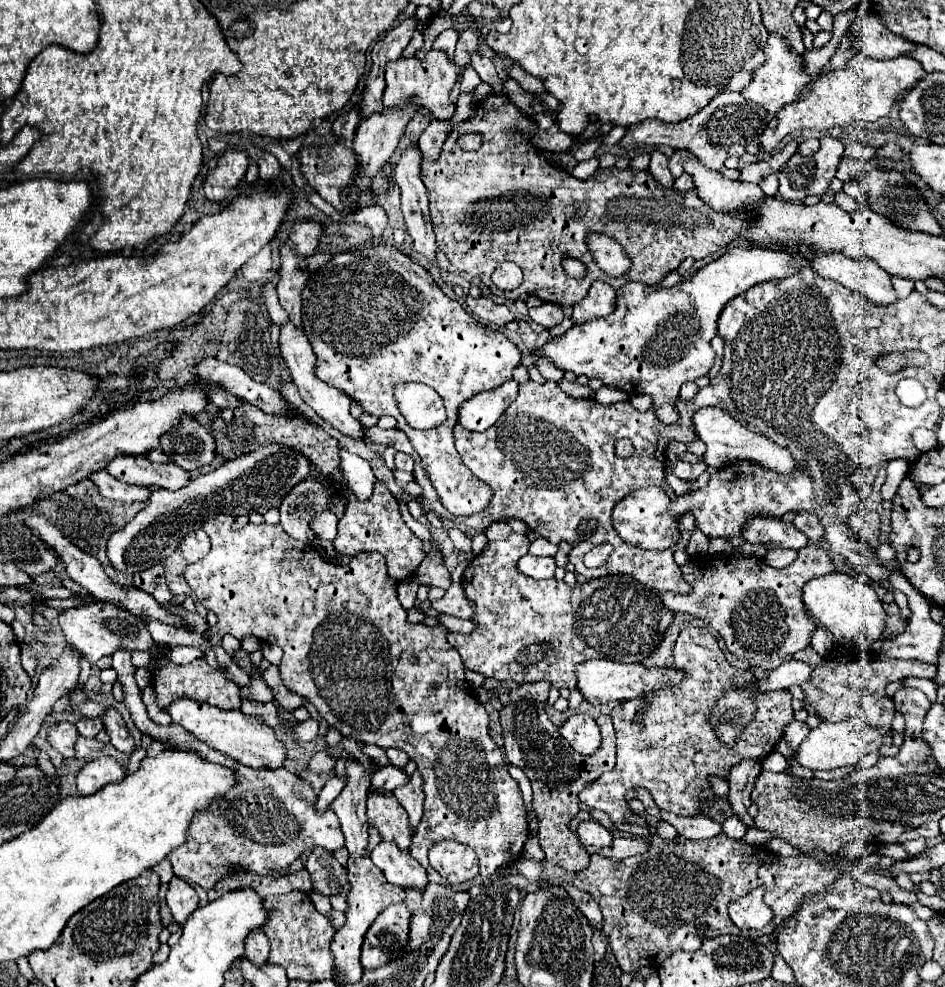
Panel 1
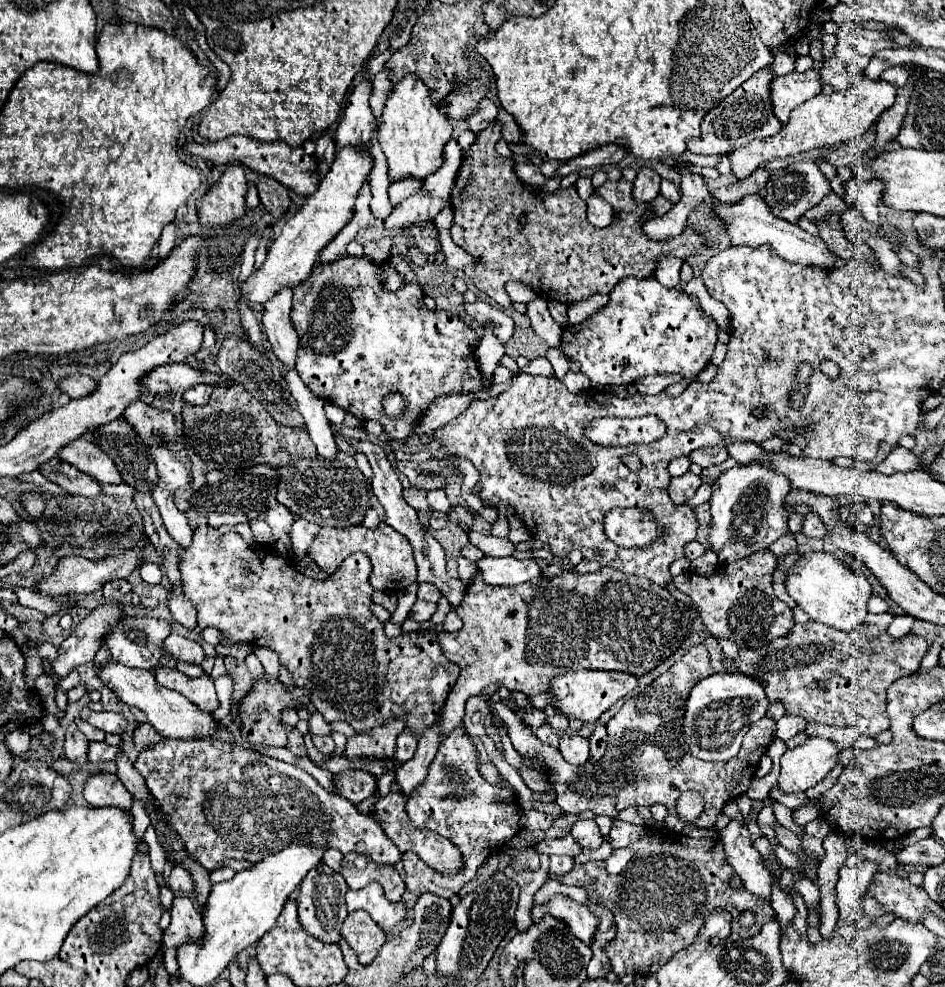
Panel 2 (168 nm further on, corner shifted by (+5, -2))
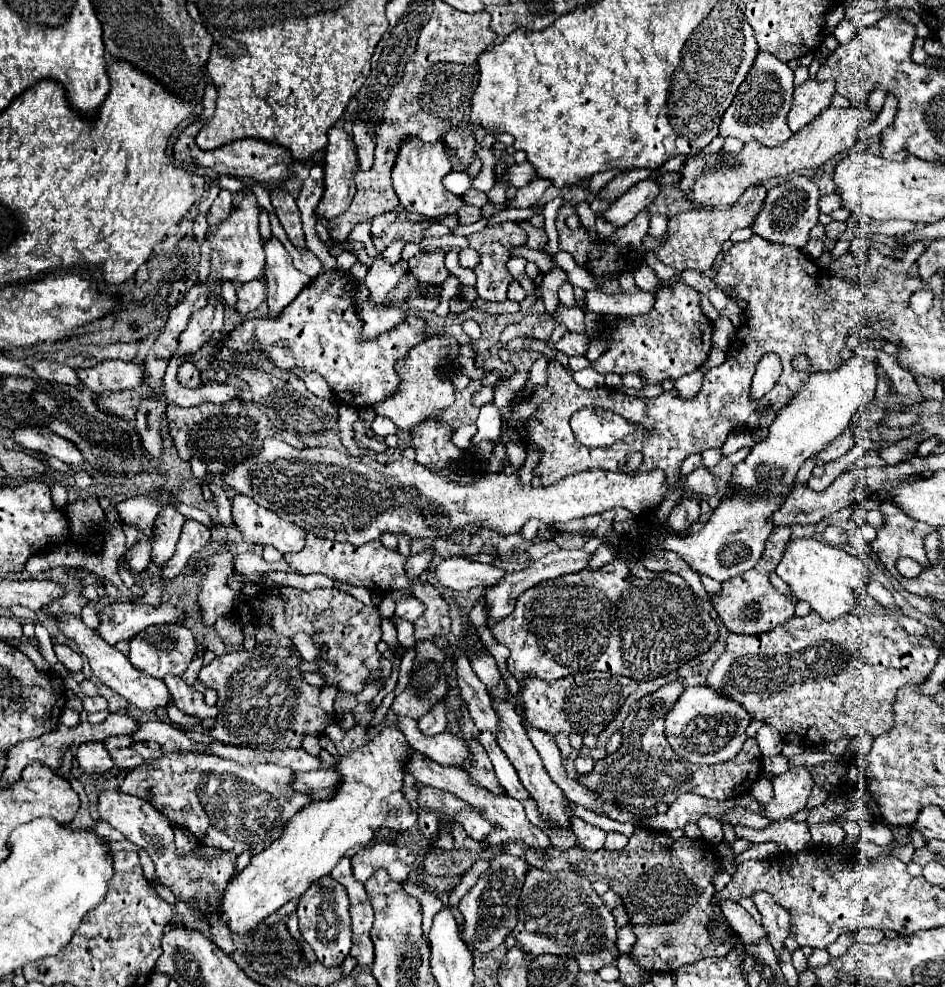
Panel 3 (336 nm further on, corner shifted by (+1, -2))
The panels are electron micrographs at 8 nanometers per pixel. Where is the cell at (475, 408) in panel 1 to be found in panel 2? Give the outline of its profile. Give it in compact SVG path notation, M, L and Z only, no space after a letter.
M447 394L447 396L435 398L433 402L429 402L419 422L413 426L411 436L423 436L439 430L443 424L457 418L457 414L463 414L469 408L469 402L473 400L475 400L473 394Z

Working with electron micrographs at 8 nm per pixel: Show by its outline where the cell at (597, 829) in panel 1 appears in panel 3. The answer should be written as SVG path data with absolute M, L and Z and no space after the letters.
M571 818L571 830L577 836L577 844L583 850L601 850L605 842L605 832L581 818Z

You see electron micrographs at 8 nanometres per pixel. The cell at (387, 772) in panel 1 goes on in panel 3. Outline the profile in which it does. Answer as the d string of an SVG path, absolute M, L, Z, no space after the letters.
M317 770L317 772L295 772L293 788L299 792L309 792L315 800L333 798L333 792L337 792L335 786L341 784L341 774L335 770Z

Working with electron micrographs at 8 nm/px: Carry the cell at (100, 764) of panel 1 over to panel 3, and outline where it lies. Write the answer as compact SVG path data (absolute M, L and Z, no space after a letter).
M105 790L105 792L99 794L97 810L99 810L99 816L105 822L109 822L113 828L123 832L129 842L147 850L147 854L151 856L151 860L155 864L157 880L163 882L165 886L169 886L175 896L189 902L193 912L205 914L207 904L219 906L223 888L233 878L233 866L235 866L235 854L233 852L225 852L223 856L213 858L211 862L201 860L193 852L189 852L185 856L177 856L175 854L175 844L173 844L173 828L167 822L167 818L161 812L157 812L147 800L131 796L131 794Z

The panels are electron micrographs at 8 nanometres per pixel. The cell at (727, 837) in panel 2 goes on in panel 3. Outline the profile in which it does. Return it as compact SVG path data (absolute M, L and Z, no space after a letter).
M761 890L757 894L753 894L753 902L755 902L759 914L763 916L763 928L769 934L769 942L773 944L773 948L779 954L785 938L789 936L789 914L783 906L777 906L777 902L773 902L773 898L769 898L769 894L765 894Z

